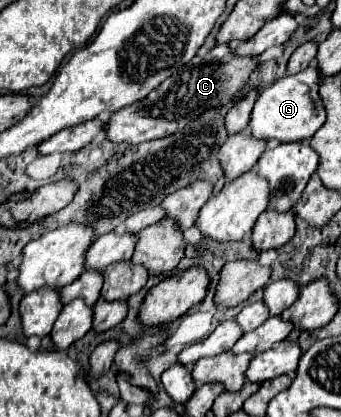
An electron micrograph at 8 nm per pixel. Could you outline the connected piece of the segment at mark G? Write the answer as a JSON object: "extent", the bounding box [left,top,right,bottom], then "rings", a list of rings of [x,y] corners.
{"extent":[249,65,325,143],"rings":[[[309,65],[305,71],[299,71],[295,75],[285,75],[277,79],[273,85],[265,87],[259,93],[259,99],[255,101],[249,131],[257,139],[279,139],[283,143],[291,141],[307,141],[315,135],[315,131],[325,123],[325,107],[319,99],[319,67]]]}

